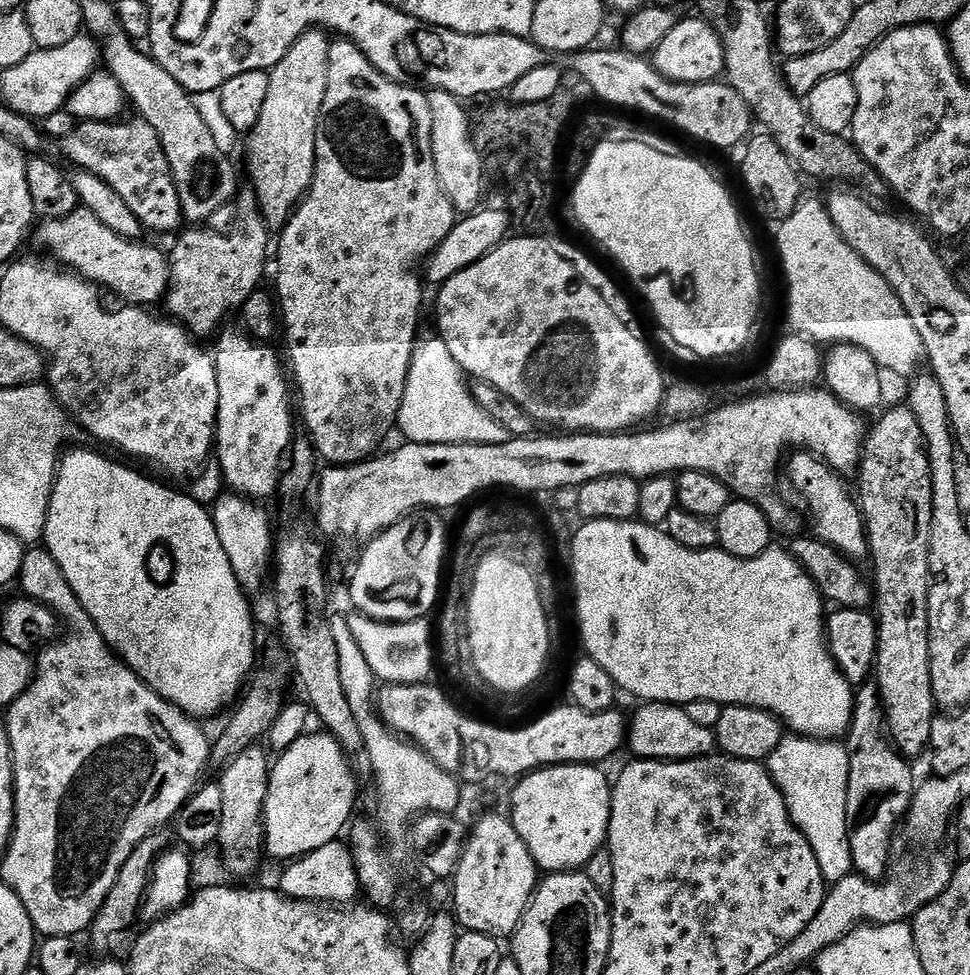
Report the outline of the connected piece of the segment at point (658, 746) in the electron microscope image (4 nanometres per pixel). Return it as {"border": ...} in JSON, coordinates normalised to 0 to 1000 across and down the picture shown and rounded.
{"border":[[[664,720],[659,723],[653,734],[649,734],[646,766],[652,766],[652,775],[662,779],[721,779],[723,775],[732,775],[739,770],[738,752],[728,745],[719,745],[705,731],[700,722],[674,722]]]}

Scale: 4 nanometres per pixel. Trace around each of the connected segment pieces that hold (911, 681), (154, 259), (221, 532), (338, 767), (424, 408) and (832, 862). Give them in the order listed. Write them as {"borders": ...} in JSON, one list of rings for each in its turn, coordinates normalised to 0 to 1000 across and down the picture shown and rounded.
{"borders":[[[[928,416],[928,418],[920,418],[903,436],[898,436],[897,442],[894,444],[891,452],[891,462],[887,469],[887,479],[885,481],[885,489],[887,488],[887,509],[885,505],[885,516],[887,518],[888,525],[891,526],[891,536],[893,538],[893,545],[895,547],[895,565],[897,567],[897,579],[903,585],[903,595],[901,594],[901,631],[903,633],[903,645],[905,646],[905,663],[903,664],[903,684],[901,686],[901,702],[902,705],[907,707],[907,715],[911,721],[911,736],[913,739],[913,750],[924,765],[925,771],[933,777],[941,777],[940,775],[954,774],[955,768],[961,762],[961,741],[967,730],[967,723],[963,716],[963,708],[961,707],[961,692],[959,691],[959,601],[961,600],[961,590],[959,589],[959,539],[961,538],[961,487],[959,486],[959,474],[957,473],[957,458],[953,456],[953,446],[946,435],[946,429],[937,418],[934,416]]],[[[79,212],[77,217],[63,226],[46,226],[40,234],[42,252],[55,258],[63,272],[100,293],[111,294],[118,303],[128,307],[125,309],[129,313],[164,313],[173,299],[172,262],[149,248],[131,246],[118,240],[118,236],[105,232],[105,228],[87,213]]],[[[242,507],[228,508],[221,518],[219,533],[223,536],[225,552],[229,556],[229,564],[233,564],[233,572],[237,572],[237,581],[241,581],[241,589],[252,602],[253,608],[261,609],[272,599],[272,590],[277,590],[278,579],[282,574],[282,553],[280,554],[280,537],[265,514],[255,509]]],[[[333,749],[324,751],[309,755],[303,765],[288,772],[276,793],[276,813],[272,824],[272,868],[277,879],[280,877],[292,884],[308,882],[332,868],[349,863],[351,852],[360,848],[359,840],[367,829],[369,801],[361,776],[343,755]]],[[[453,347],[446,349],[434,348],[429,354],[429,361],[425,364],[425,374],[421,381],[419,404],[414,408],[412,424],[408,430],[410,443],[423,455],[520,455],[525,451],[524,443],[489,412],[480,383],[468,371],[468,363],[460,355],[460,351]]],[[[812,753],[802,769],[792,775],[790,787],[806,814],[819,847],[835,864],[851,904],[859,908],[879,897],[872,847],[872,806],[876,802],[873,766],[861,759],[836,759],[834,755]]]]}

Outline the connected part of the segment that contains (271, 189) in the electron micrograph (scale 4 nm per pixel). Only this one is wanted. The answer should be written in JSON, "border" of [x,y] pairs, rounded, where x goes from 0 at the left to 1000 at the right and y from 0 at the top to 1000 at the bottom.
{"border":[[[323,31],[311,35],[311,39],[307,39],[307,43],[299,47],[299,51],[295,51],[295,59],[291,59],[291,64],[287,64],[287,68],[276,74],[278,96],[274,96],[270,117],[266,120],[266,129],[262,129],[262,133],[254,139],[256,181],[260,184],[258,193],[264,198],[268,217],[280,236],[292,235],[296,230],[309,206],[318,200],[326,177],[326,130],[332,117],[332,105],[336,101],[336,84],[340,84],[339,44],[339,34]]]}

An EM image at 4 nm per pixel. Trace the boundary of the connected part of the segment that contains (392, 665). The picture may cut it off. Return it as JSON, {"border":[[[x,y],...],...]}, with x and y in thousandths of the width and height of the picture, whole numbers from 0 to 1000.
{"border":[[[368,628],[361,630],[357,634],[361,648],[372,664],[373,671],[376,671],[389,696],[401,702],[434,702],[443,695],[441,693],[445,689],[447,663],[446,659],[445,663],[443,661],[443,642],[440,635],[402,640]]]}

